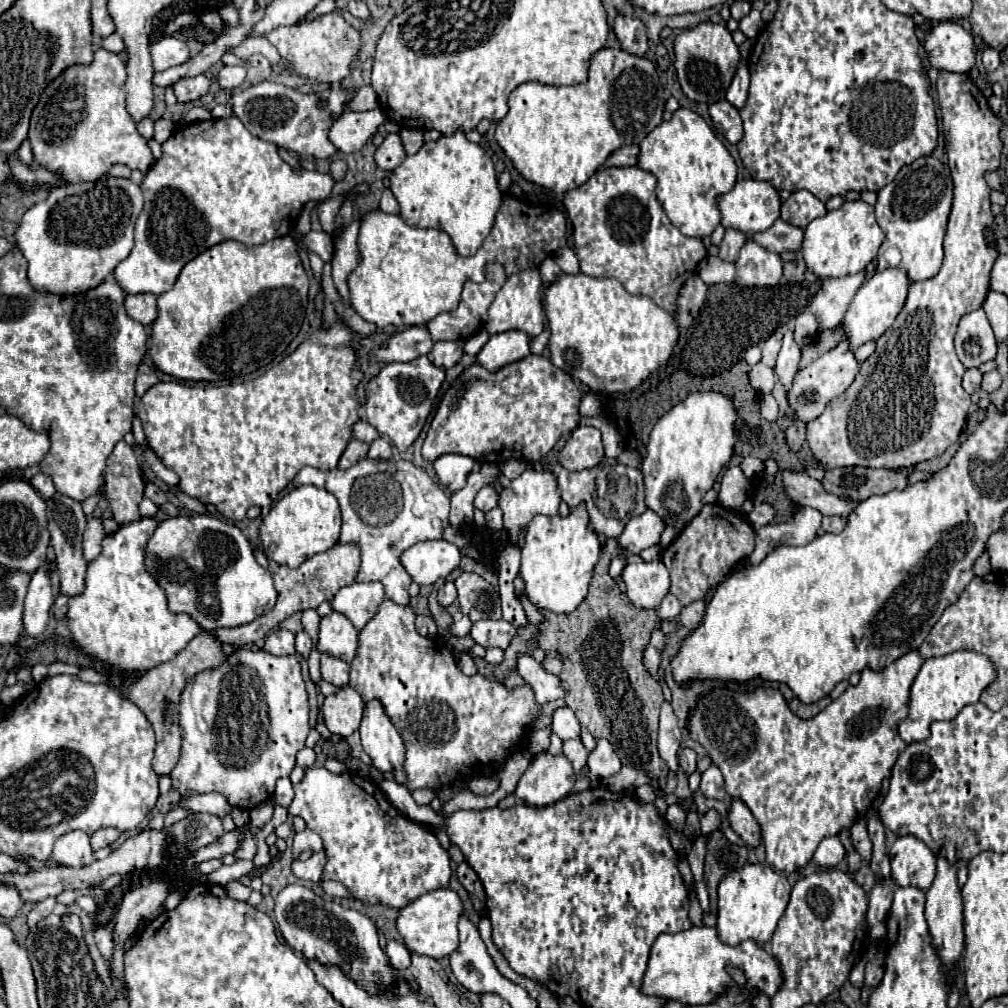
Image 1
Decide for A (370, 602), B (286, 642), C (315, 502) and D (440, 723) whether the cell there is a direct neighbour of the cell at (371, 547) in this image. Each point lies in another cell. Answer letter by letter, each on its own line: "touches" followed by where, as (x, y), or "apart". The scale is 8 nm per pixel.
A: touches (374, 581)
B: apart
C: touches (333, 496)
D: touches (395, 602)

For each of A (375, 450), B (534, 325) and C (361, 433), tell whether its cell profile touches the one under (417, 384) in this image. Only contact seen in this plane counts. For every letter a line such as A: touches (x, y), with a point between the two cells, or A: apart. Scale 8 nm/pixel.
A: touches (389, 441)
B: apart
C: touches (372, 426)

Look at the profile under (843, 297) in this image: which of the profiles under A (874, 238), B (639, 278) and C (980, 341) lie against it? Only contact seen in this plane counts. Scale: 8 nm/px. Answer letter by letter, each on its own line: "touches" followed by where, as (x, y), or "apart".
A: touches (845, 276)
B: apart
C: apart

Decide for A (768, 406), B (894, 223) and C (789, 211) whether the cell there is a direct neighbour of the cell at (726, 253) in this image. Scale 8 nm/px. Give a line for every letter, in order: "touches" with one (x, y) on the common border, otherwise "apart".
A: apart
B: apart
C: apart

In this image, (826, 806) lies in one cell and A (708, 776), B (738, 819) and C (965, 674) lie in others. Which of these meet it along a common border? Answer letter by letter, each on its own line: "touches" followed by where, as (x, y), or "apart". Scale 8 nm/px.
A: touches (723, 779)
B: touches (751, 814)
C: touches (907, 705)

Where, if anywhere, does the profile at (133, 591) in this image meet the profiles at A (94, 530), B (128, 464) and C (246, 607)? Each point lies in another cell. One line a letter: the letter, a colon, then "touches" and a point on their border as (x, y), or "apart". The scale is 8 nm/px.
A: touches (100, 552)
B: touches (131, 522)
C: touches (161, 587)

